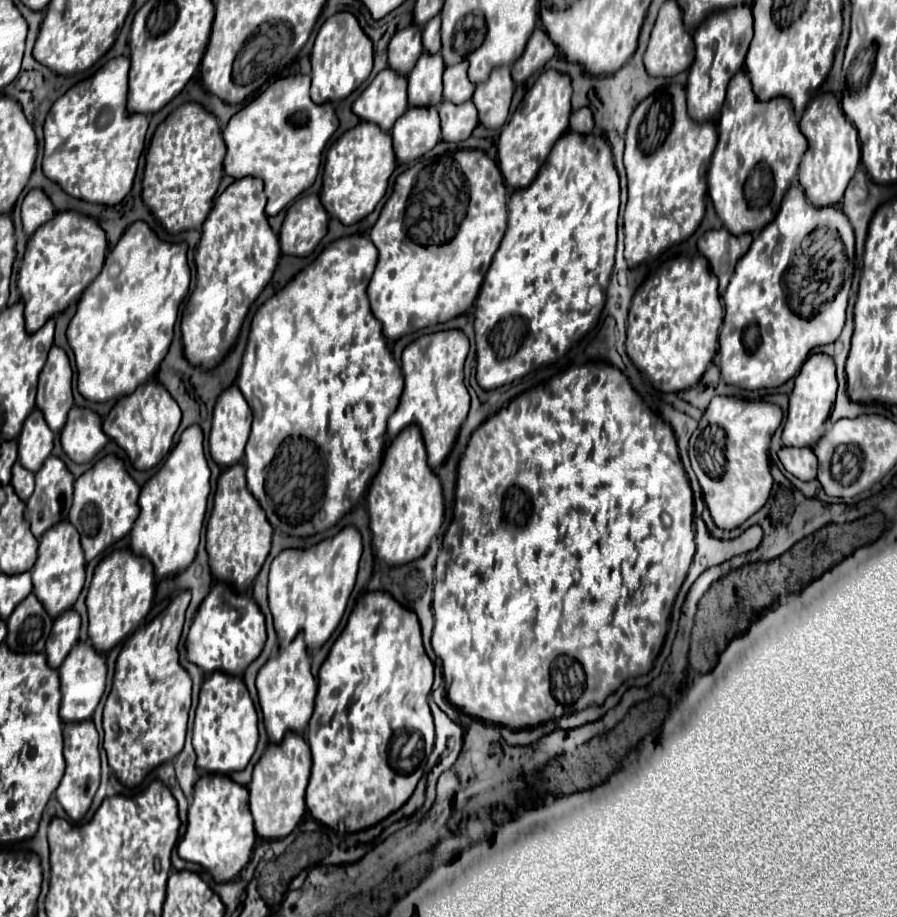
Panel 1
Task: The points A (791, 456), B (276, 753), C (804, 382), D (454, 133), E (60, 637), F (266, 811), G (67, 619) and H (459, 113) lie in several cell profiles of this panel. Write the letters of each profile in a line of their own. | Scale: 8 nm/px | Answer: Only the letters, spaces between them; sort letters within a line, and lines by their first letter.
A
B F
C
D H
E G

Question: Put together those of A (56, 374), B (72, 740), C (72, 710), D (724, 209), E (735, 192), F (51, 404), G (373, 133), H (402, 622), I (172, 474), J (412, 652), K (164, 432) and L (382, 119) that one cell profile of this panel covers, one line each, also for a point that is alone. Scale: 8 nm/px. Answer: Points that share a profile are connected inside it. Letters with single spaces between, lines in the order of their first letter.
A F
B
C
D E
G
H J
I
K
L

